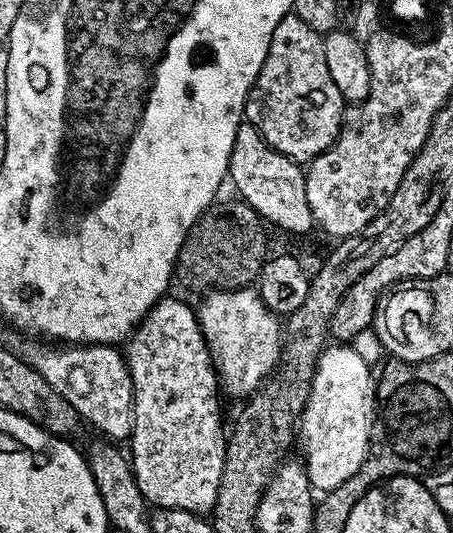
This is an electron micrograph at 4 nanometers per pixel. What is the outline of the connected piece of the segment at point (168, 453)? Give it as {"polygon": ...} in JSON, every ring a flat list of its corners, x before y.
{"polygon":[[161,299,148,310,144,320,136,324,136,330,126,340,122,356,132,378,130,462,138,489,142,489,142,497,153,508,169,507,207,516,218,501,218,485,222,481,228,440,226,423,224,427,224,419,220,416,221,388,208,343,200,328,199,314,193,308,191,311,180,299]]}

